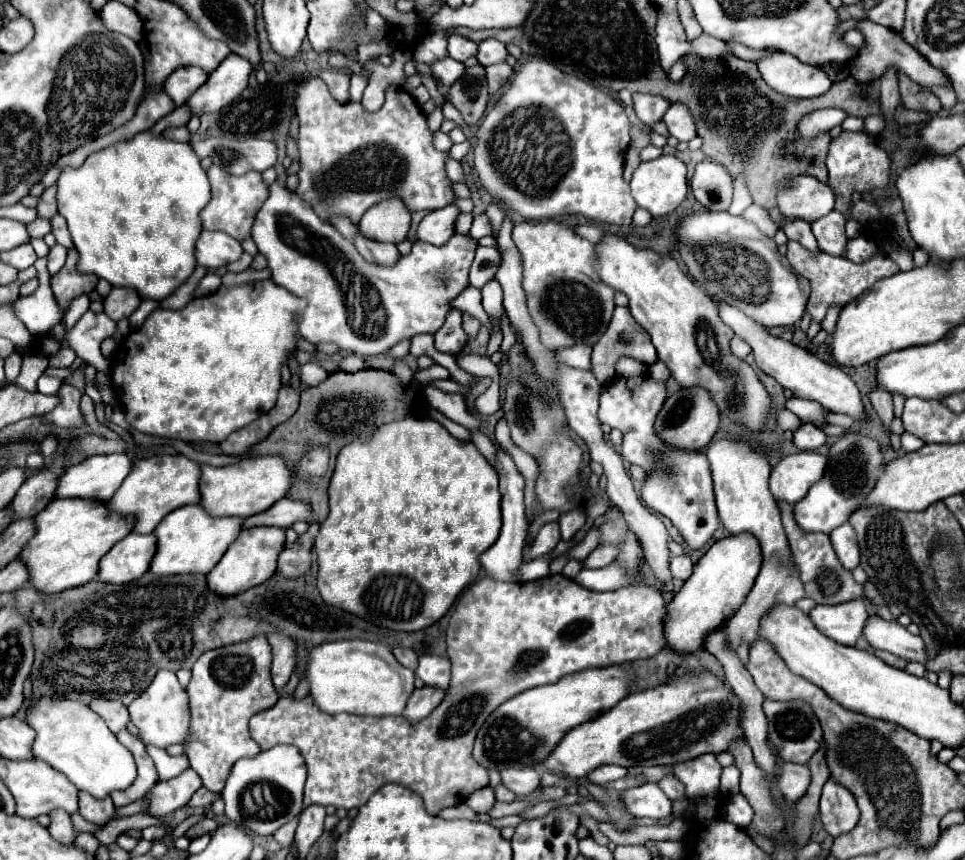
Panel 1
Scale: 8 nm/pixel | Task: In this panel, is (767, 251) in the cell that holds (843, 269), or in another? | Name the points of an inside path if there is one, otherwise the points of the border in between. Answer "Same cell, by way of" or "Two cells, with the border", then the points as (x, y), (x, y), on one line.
Two cells, with the border (786, 255), (794, 273), (798, 277), (809, 281), (811, 293), (806, 303), (806, 313)

